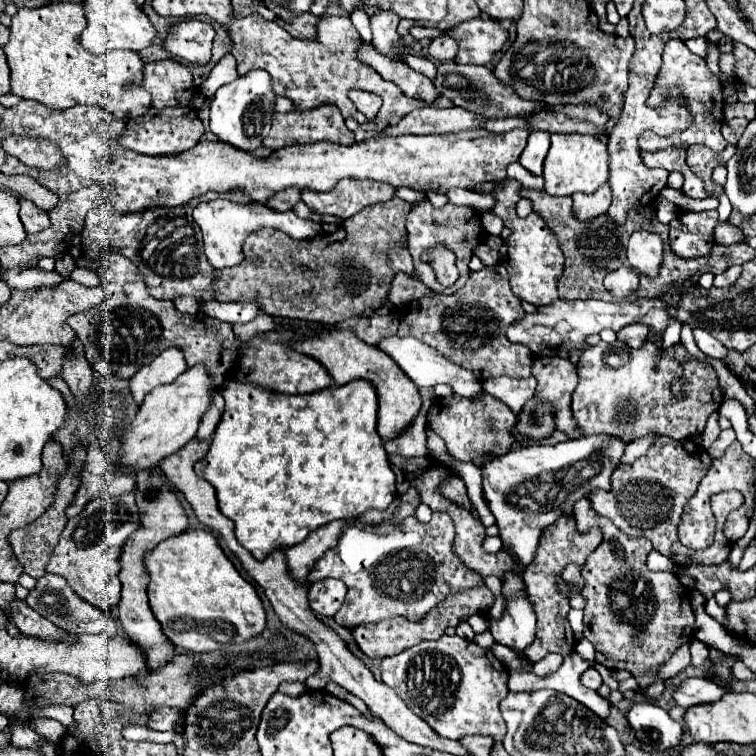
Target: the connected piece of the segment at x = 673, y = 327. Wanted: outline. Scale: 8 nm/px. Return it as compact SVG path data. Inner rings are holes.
M671 320L665 334L663 334L663 344L665 346L671 346L671 344L677 344L679 342L679 330L681 330L681 324L677 320Z

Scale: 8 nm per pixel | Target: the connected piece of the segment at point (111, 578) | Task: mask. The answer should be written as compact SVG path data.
M135 492L119 498L93 498L79 516L69 518L45 572L63 576L79 598L101 608L105 614L113 614L121 600L121 582L117 576L121 546L137 528L139 512L135 506Z

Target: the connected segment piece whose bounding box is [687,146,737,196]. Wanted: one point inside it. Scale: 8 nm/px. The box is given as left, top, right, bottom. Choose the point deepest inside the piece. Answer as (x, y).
(701, 160)

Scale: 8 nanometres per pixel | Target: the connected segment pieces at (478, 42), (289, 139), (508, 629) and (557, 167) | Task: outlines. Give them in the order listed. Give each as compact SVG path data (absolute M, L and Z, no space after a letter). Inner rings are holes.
M471 18L461 22L459 26L449 28L447 32L439 32L429 26L413 26L411 36L417 40L435 38L435 36L451 36L459 44L459 52L455 62L459 64L483 64L487 66L495 52L507 42L507 30L499 26L497 20L491 18Z
M323 104L311 110L291 110L291 112L277 112L273 116L273 126L269 136L265 138L263 146L271 152L285 148L285 146L293 146L293 144L313 144L313 142L335 142L335 144L343 144L343 146L351 146L355 142L355 134L351 130L347 130L343 116L339 114L339 110L333 104Z
M507 570L501 576L501 582L503 582L501 594L507 606L499 620L489 622L489 632L493 634L495 642L509 646L517 652L523 652L535 640L537 616L529 602L521 574Z
M551 134L551 148L543 166L545 192L551 196L571 196L575 192L595 192L609 178L609 152L603 140L589 134Z

